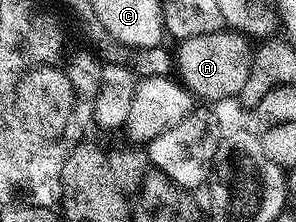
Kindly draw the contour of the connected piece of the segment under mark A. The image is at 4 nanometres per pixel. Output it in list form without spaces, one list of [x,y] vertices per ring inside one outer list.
[[[220,31],[209,35],[199,35],[193,39],[178,42],[177,48],[179,48],[179,51],[177,49],[174,52],[174,60],[178,70],[183,71],[181,83],[196,98],[202,99],[204,97],[208,103],[229,99],[230,97],[238,98],[242,94],[245,85],[249,83],[251,75],[251,66],[253,64],[253,45],[252,47],[251,45],[252,42],[248,38],[234,31]]]

